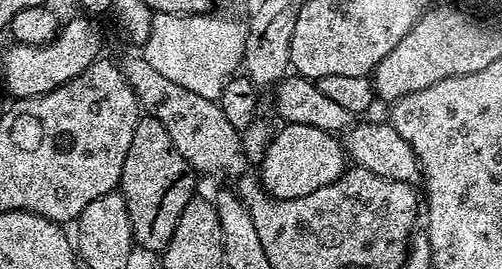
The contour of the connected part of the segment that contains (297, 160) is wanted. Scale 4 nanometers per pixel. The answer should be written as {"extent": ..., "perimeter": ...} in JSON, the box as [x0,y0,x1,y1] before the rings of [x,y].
{"extent":[261,123,347,202],"perimeter":[[[288,123],[269,142],[261,158],[261,186],[273,200],[290,202],[331,184],[347,169],[342,139],[336,133],[311,124]]]}

